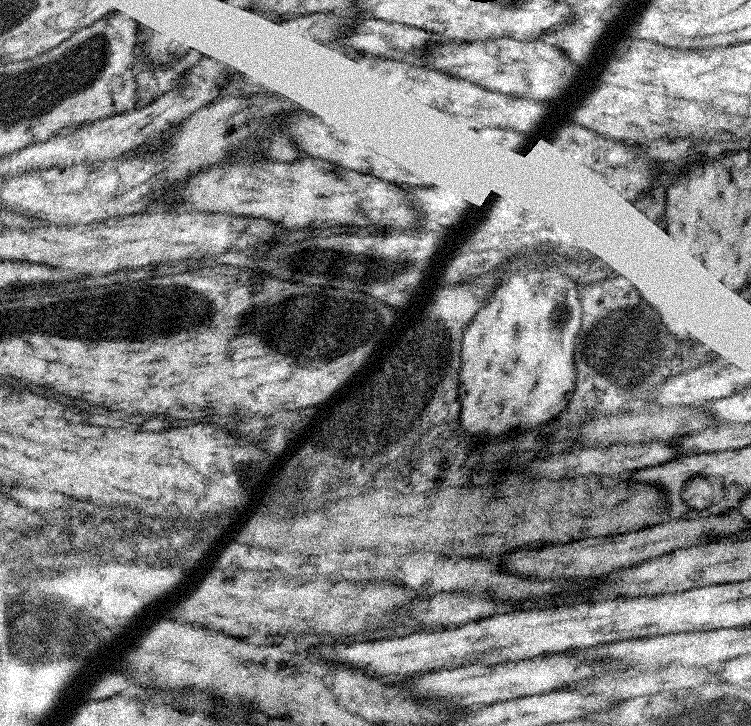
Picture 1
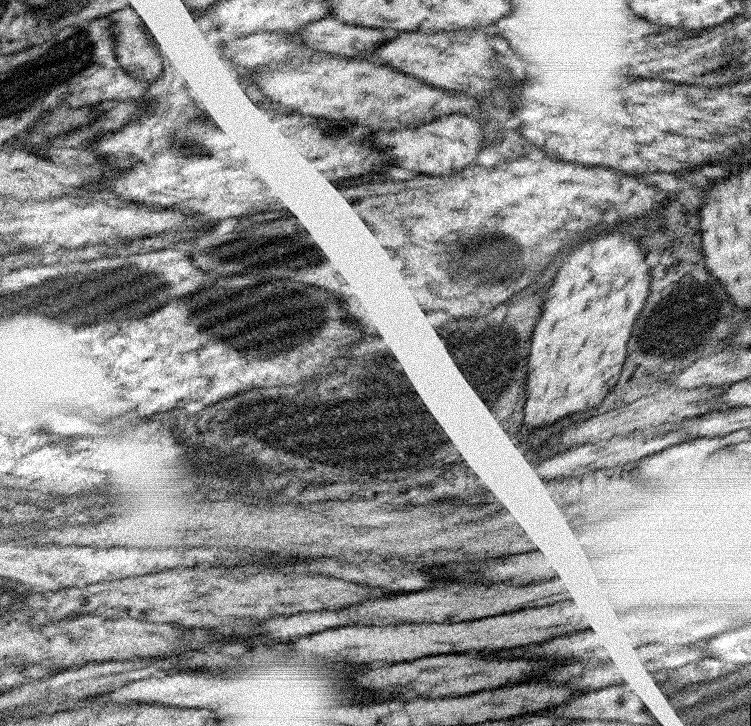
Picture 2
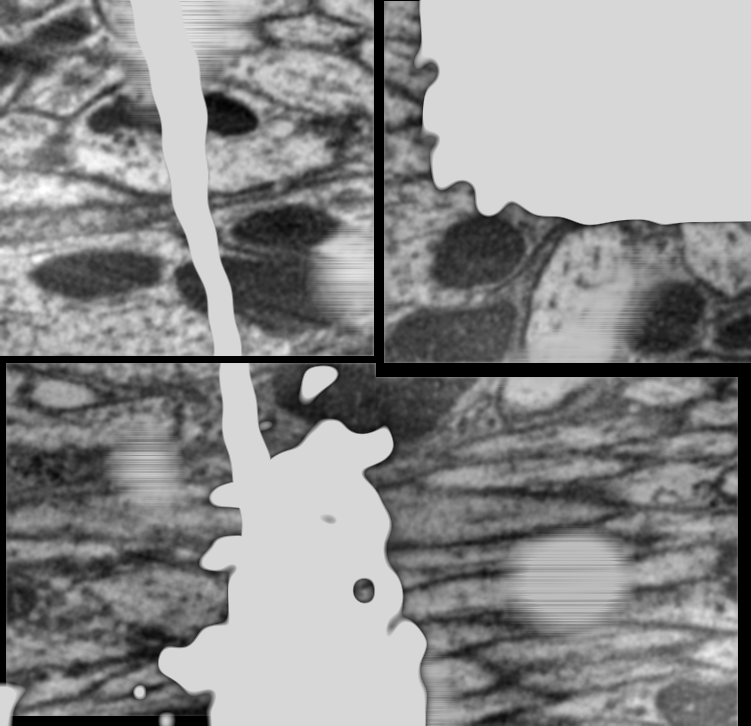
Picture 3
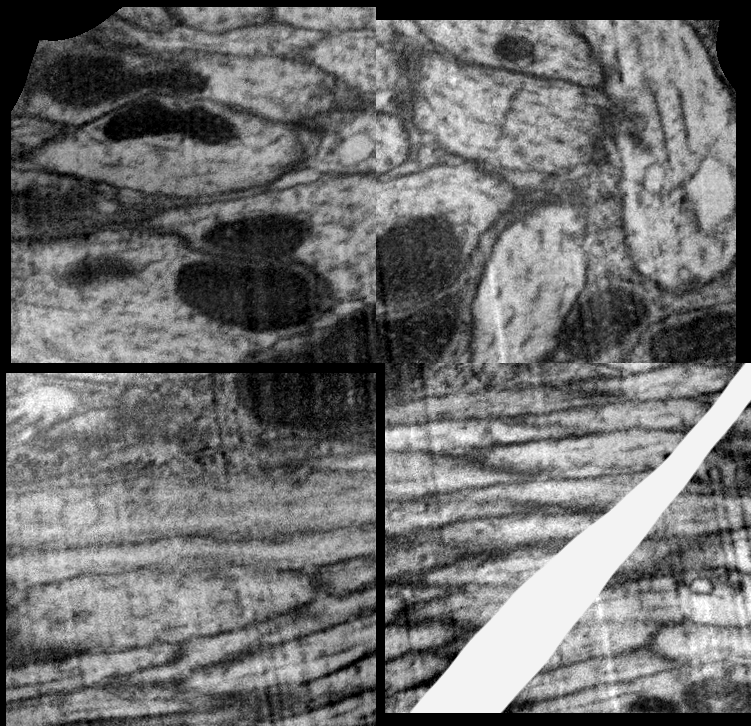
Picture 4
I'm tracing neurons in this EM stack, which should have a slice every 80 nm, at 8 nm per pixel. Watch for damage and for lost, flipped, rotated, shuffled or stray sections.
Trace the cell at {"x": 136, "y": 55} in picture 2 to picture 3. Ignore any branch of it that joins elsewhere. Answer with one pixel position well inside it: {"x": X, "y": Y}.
{"x": 114, "y": 0}

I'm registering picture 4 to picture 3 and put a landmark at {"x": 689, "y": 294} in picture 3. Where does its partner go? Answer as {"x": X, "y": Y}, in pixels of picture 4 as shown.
{"x": 638, "y": 304}

